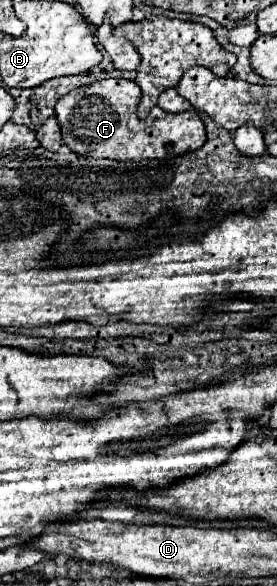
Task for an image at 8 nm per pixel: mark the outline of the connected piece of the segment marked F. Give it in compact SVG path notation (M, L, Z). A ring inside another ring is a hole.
M108 78L90 86L80 86L62 96L56 104L56 118L62 128L64 144L90 158L110 160L144 160L166 158L194 152L206 142L206 126L196 110L168 114L154 108L150 116L138 118L136 108L140 102L140 86L134 80Z

